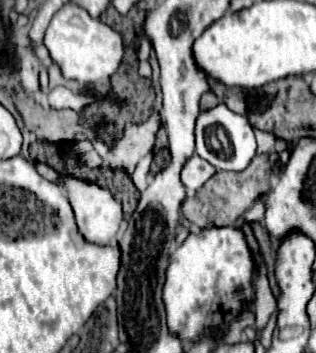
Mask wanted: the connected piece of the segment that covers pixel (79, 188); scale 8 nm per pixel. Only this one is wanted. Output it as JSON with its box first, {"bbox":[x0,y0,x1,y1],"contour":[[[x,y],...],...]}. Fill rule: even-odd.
{"bbox":[60,174,122,244],"contour":[[[70,174],[62,176],[60,184],[64,186],[64,190],[68,194],[68,200],[76,214],[76,224],[78,224],[78,230],[82,232],[82,236],[94,244],[112,244],[112,240],[120,228],[120,222],[122,222],[122,204],[112,196],[112,192],[108,188],[98,186],[96,182],[80,180]]]}

